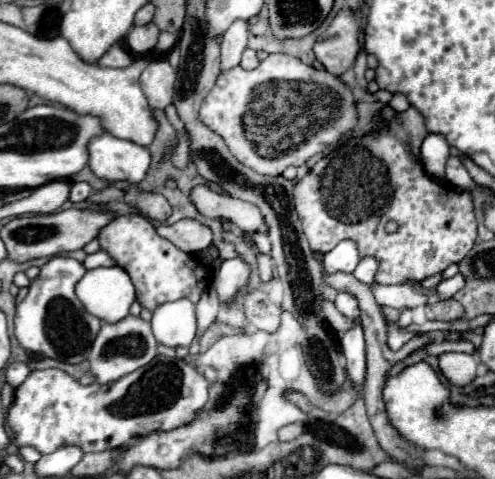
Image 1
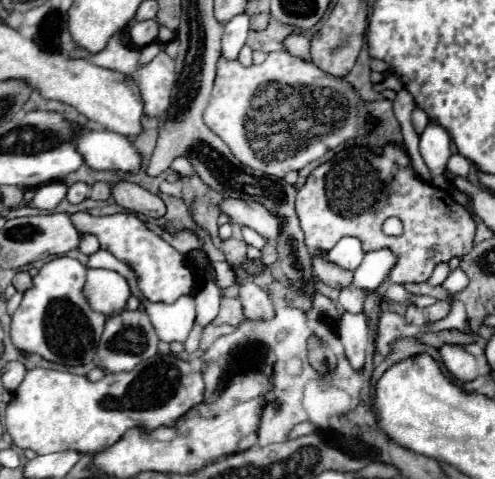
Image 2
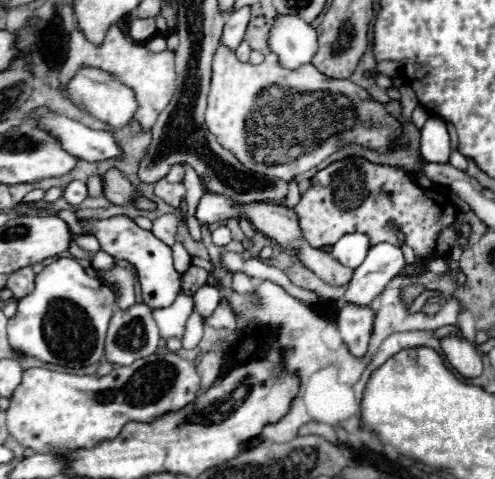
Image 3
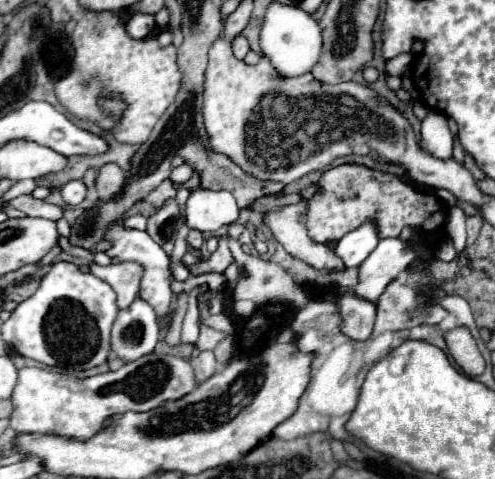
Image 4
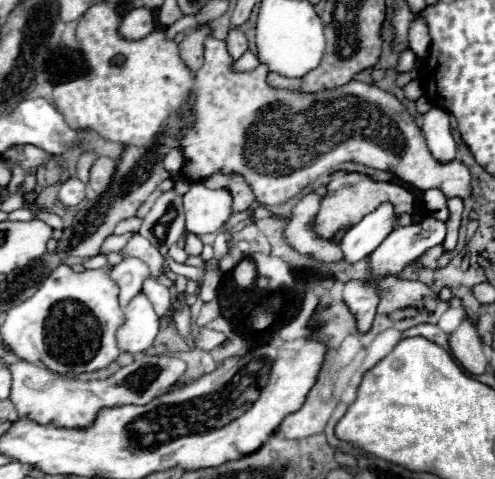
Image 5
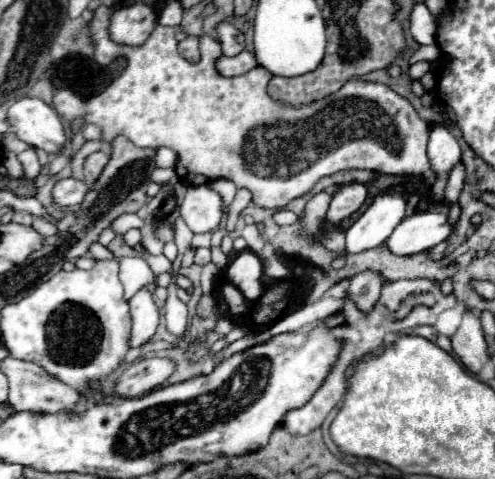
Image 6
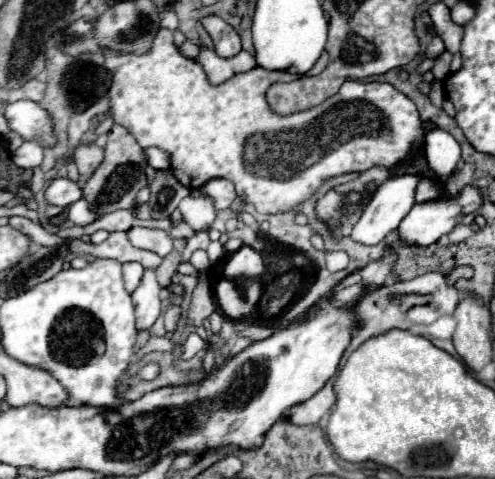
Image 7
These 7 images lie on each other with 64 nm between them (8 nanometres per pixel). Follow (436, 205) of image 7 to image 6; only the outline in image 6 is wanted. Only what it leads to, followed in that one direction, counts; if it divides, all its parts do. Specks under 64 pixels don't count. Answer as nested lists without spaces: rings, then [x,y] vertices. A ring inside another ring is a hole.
[[[416,212],[402,220],[392,236],[384,242],[394,256],[414,256],[434,248],[450,236],[450,226],[446,222],[446,212]]]

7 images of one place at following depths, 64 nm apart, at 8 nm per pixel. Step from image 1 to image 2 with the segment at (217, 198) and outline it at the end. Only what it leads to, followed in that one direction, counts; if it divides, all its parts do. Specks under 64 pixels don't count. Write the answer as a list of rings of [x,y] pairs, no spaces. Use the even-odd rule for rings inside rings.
[[[224,198],[216,208],[230,216],[232,222],[240,226],[248,226],[262,234],[268,240],[274,240],[280,232],[280,218],[272,216],[262,204],[256,204],[252,200],[234,200],[234,198]]]

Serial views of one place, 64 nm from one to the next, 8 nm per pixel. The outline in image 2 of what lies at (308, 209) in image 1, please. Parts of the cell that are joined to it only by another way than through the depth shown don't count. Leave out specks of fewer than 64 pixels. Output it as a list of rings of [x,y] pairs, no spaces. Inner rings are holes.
[[[414,108],[414,112],[412,112],[412,124],[414,124],[414,130],[416,130],[416,134],[422,134],[424,132],[424,128],[428,126],[428,116],[420,110],[420,108]],[[388,142],[380,154],[372,152],[366,146],[348,146],[342,152],[338,152],[332,160],[314,168],[312,174],[306,178],[304,186],[296,194],[296,214],[300,218],[300,226],[306,234],[306,244],[310,250],[328,252],[344,236],[358,238],[362,242],[364,252],[388,248],[396,256],[396,264],[392,266],[386,282],[396,282],[396,284],[426,282],[438,264],[466,256],[472,250],[474,232],[476,232],[476,222],[470,210],[458,204],[452,196],[448,204],[446,192],[420,180],[412,168],[412,160],[408,152],[404,150],[404,146],[396,142]],[[390,216],[402,220],[404,226],[402,236],[386,236],[382,232],[382,224]]]

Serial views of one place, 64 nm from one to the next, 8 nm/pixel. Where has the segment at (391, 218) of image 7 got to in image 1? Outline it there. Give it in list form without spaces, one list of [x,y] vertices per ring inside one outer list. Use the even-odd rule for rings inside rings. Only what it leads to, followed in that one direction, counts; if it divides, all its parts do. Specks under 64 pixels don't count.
[[[342,240],[334,250],[324,254],[324,272],[326,274],[336,274],[336,272],[352,272],[360,262],[356,244],[352,240]]]

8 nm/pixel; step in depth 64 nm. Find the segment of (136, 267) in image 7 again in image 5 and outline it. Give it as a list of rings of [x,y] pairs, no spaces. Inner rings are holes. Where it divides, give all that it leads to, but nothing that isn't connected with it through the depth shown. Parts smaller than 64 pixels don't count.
[[[124,258],[120,264],[116,264],[110,270],[110,278],[120,288],[118,300],[120,300],[122,306],[126,306],[142,290],[142,282],[144,282],[146,274],[150,274],[150,270],[138,258]]]

